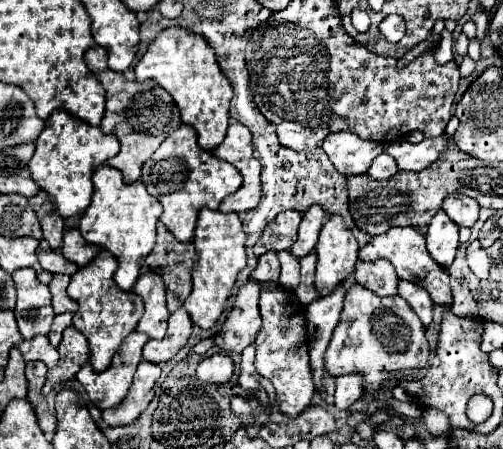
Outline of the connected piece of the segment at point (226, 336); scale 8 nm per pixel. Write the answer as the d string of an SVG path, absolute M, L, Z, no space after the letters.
M247 281L233 303L231 313L223 321L219 335L215 335L215 345L225 351L241 353L247 345L255 341L257 331L261 329L261 317L259 317L259 291L261 287L257 281Z

